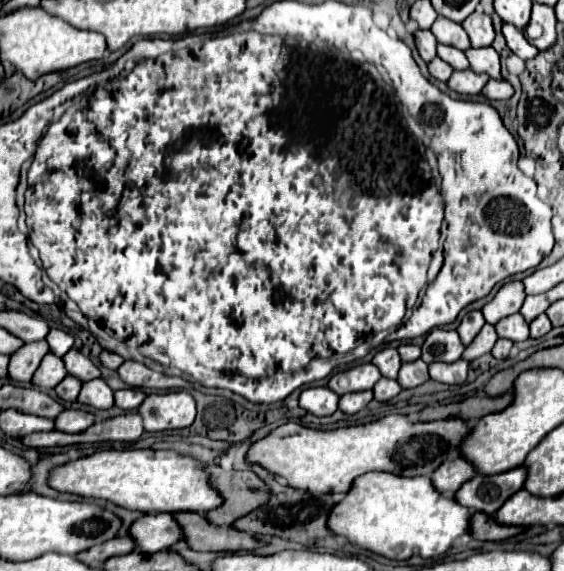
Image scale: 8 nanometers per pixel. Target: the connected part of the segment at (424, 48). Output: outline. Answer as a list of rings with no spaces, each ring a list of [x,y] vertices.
[[[415,30],[413,36],[415,36],[415,46],[419,50],[419,56],[425,62],[433,60],[437,56],[437,40],[435,40],[435,36],[429,30]]]

